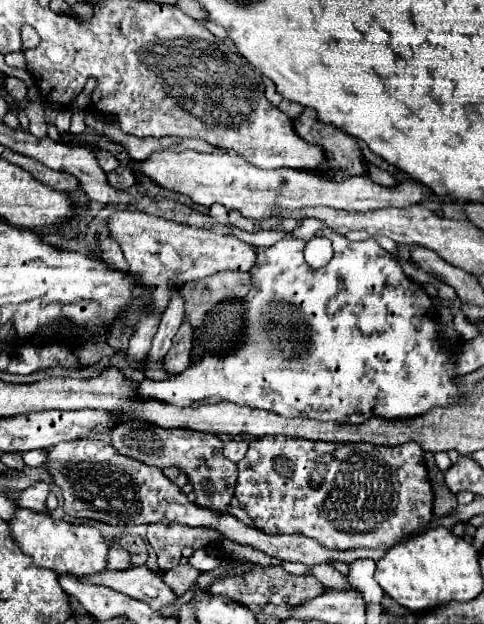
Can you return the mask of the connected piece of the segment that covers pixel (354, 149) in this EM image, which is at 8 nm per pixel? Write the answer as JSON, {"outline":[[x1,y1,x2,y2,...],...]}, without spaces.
{"outline":[[313,108,303,110,303,114,295,120,295,130,303,140,325,148,329,160,323,166,323,174,333,176,333,180,345,180,345,176,367,172,355,138,333,124,321,122]]}

